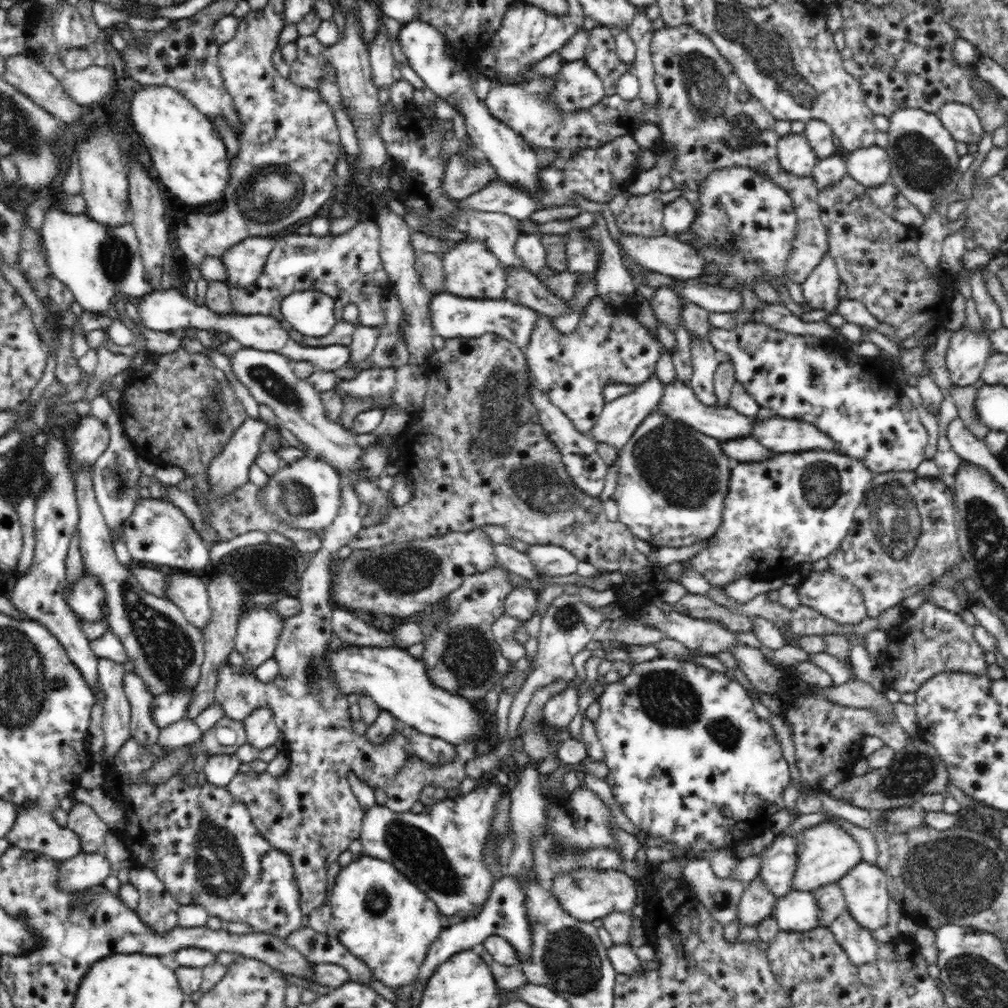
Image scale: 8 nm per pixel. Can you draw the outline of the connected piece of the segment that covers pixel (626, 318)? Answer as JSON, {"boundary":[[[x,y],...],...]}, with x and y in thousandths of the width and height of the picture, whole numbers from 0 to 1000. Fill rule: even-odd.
{"boundary":[[[589,294],[578,308],[577,320],[565,331],[556,331],[549,322],[550,315],[534,310],[532,323],[522,343],[521,354],[524,360],[526,375],[545,396],[554,404],[571,424],[572,428],[582,431],[597,409],[599,394],[597,385],[602,381],[634,382],[650,370],[650,363],[656,349],[662,346],[652,335],[648,335],[638,321],[634,320],[632,311],[624,303],[621,306],[608,306],[594,294]]]}

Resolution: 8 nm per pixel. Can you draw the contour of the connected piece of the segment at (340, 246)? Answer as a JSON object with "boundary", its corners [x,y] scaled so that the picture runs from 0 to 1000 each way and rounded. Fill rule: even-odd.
{"boundary":[[[369,218],[356,219],[345,230],[335,234],[298,233],[290,228],[278,233],[266,254],[260,272],[246,284],[227,284],[232,311],[240,313],[272,314],[290,336],[302,343],[322,344],[329,341],[349,343],[354,323],[379,324],[381,321],[379,299],[387,288],[387,280],[376,254],[376,234],[376,224]],[[308,287],[321,290],[332,300],[332,322],[323,333],[317,335],[302,333],[292,327],[279,311],[279,300],[284,294]],[[344,302],[355,305],[354,323],[339,314]]]}

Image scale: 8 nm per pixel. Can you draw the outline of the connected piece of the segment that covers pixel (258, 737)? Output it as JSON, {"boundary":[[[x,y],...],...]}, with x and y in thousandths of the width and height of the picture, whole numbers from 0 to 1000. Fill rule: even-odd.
{"boundary":[[[266,701],[253,702],[242,714],[245,736],[257,747],[265,741],[273,740],[276,732],[276,719],[272,715],[272,707]]]}

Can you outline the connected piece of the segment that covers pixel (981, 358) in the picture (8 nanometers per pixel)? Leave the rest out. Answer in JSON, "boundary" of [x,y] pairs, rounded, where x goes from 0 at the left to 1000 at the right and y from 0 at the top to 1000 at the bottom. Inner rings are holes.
{"boundary":[[[957,323],[944,330],[938,360],[945,383],[965,382],[971,376],[980,354],[984,352],[984,340],[980,333],[980,325],[964,328]]]}

